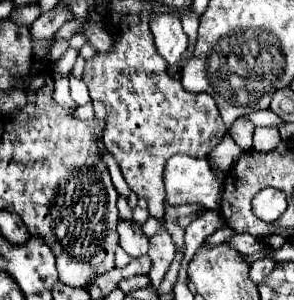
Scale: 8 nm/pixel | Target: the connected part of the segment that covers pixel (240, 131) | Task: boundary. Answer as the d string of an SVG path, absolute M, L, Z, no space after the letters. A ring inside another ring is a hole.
M237 119L231 127L229 127L229 135L233 137L233 141L243 149L251 149L251 137L253 137L253 123L247 119Z

